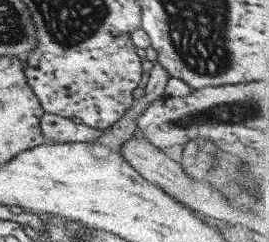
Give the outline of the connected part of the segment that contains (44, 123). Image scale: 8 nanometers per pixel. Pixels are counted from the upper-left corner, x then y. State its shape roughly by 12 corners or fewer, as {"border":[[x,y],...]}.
{"border":[[46,112],[39,128],[45,139],[60,143],[90,141],[103,129],[74,124]]}

